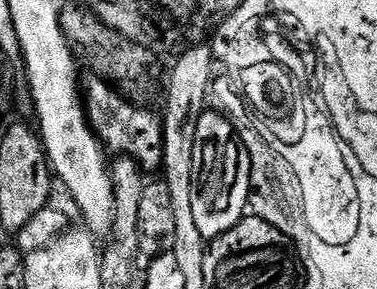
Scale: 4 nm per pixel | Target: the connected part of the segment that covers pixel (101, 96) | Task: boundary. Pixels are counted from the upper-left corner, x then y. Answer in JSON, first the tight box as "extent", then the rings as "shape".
{"extent":[85,85,163,172],"shape":[[[99,85],[91,96],[86,96],[85,110],[92,131],[112,156],[135,159],[144,172],[158,172],[163,166],[163,121],[158,114],[138,111],[130,98],[124,97],[110,85]]]}

